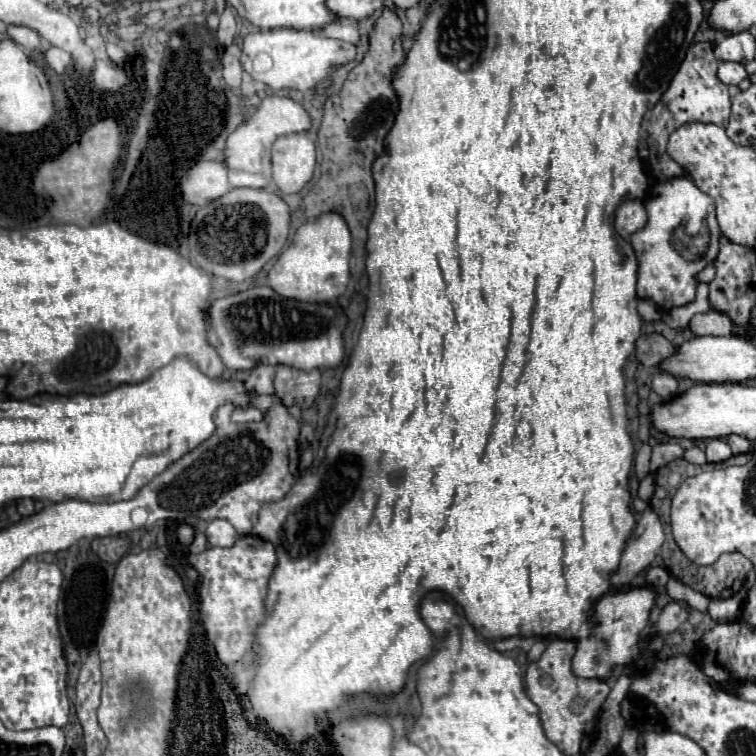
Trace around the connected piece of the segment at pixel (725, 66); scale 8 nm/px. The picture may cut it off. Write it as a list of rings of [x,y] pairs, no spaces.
[[[721,63],[717,75],[725,85],[739,85],[743,79],[749,77],[741,63]]]

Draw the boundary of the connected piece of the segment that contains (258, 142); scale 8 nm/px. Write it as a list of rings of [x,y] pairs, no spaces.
[[[269,95],[261,101],[255,115],[241,123],[229,137],[227,137],[227,151],[225,163],[229,169],[229,183],[231,187],[251,187],[263,189],[271,185],[271,147],[275,139],[293,133],[307,133],[311,129],[311,117],[307,109],[293,101],[291,97],[283,95]]]

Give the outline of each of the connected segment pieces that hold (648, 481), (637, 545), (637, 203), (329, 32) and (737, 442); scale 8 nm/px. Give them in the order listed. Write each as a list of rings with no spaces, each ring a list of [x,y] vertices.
[[[649,473],[649,475],[643,477],[641,483],[639,483],[639,499],[645,501],[645,503],[649,503],[653,491],[655,491],[655,475]]]
[[[647,505],[635,531],[631,533],[627,547],[623,551],[619,569],[611,575],[613,585],[627,585],[639,571],[649,567],[665,541],[663,525],[657,513]]]
[[[641,199],[625,201],[615,211],[615,229],[621,237],[631,237],[647,223],[647,209]]]
[[[331,23],[329,27],[325,27],[325,31],[321,31],[325,37],[333,37],[333,39],[341,39],[341,41],[351,41],[351,43],[357,43],[359,41],[359,35],[357,35],[357,29],[347,29],[345,25],[341,23]]]
[[[731,435],[731,437],[727,437],[727,443],[731,445],[731,451],[733,451],[735,455],[739,455],[739,453],[747,453],[747,451],[751,449],[751,441],[745,439],[745,437],[739,437],[739,435]]]

